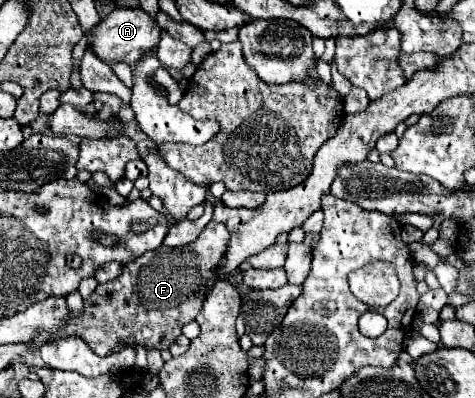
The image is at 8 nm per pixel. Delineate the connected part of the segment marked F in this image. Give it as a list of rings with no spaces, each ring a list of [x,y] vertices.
[[[212,220],[202,230],[198,240],[194,240],[188,246],[182,246],[182,248],[160,246],[156,252],[146,252],[146,254],[134,258],[132,262],[128,262],[124,266],[124,270],[118,278],[114,278],[112,282],[100,284],[98,290],[88,300],[84,300],[84,312],[80,316],[70,314],[68,324],[62,330],[56,330],[52,334],[52,338],[64,338],[70,334],[78,334],[100,356],[112,354],[118,346],[126,346],[126,348],[142,346],[144,350],[152,350],[152,348],[168,350],[170,344],[182,334],[180,328],[186,322],[194,320],[196,314],[200,312],[202,302],[206,298],[206,282],[204,280],[210,276],[214,266],[222,260],[228,238],[230,238],[230,234],[228,234],[226,226]]]

